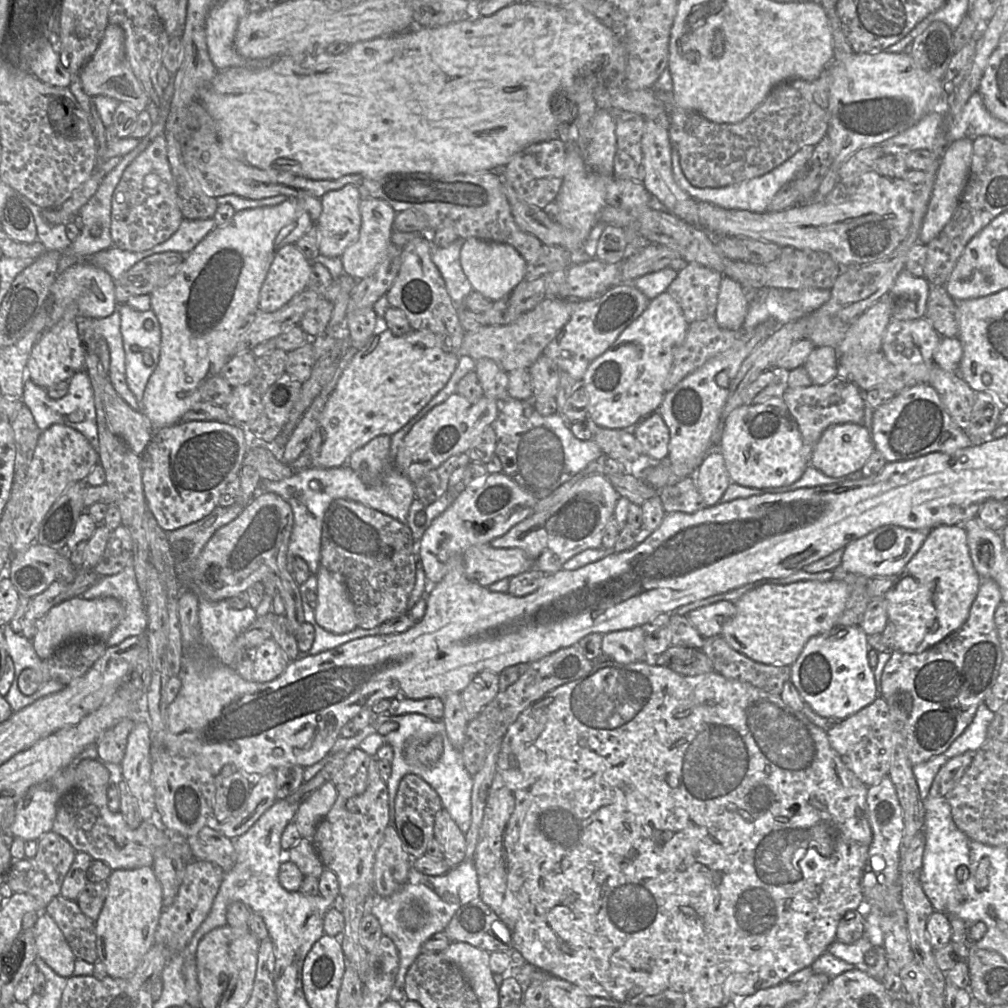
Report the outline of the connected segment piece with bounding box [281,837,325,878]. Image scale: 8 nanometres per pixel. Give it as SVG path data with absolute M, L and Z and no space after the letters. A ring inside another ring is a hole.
M301 837L291 848L282 850L281 862L289 860L300 868L304 876L310 875L319 878L325 869L312 840L309 838Z

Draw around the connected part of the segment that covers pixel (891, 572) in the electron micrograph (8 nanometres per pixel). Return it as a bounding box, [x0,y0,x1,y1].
[840,525,929,577]

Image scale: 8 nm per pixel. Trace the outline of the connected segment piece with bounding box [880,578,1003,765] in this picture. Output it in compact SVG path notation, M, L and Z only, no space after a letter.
M982 578L977 596L971 605L969 617L967 621L957 631L951 633L944 640L940 641L939 643L930 647L929 649L923 651L922 653L908 654L899 651L893 651L891 653L891 657L887 661L882 672L880 695L887 701L895 693L908 692L909 694L911 694L913 698L913 707L911 712L909 713L909 717L905 723L905 728L904 728L906 753L912 765L917 765L921 762L925 762L931 759L932 757L946 751L949 748L949 746L953 743L953 741L957 737L959 737L963 733L963 731L968 727L968 725L971 723L978 707L981 704L984 704L986 697L990 694L993 686L995 685L1000 673L1000 668L1003 660L1003 653L1001 650L998 633L994 622L994 614L997 607L1002 602L1003 601L1002 601L1001 591L998 584L991 578Z

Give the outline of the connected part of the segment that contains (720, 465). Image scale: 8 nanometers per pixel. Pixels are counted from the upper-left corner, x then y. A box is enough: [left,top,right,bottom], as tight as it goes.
[692,450,732,507]

